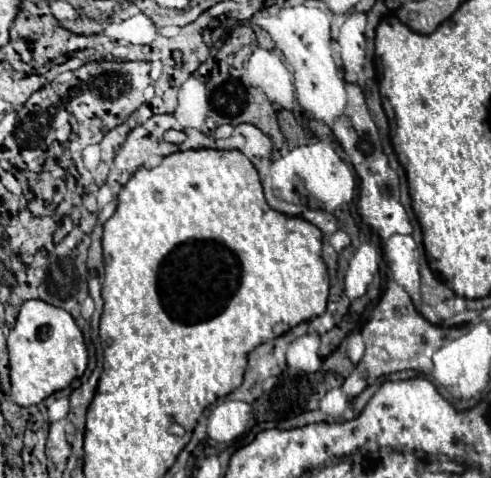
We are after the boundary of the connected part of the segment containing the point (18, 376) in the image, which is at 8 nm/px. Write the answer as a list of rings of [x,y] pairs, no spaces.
[[[38,299],[22,303],[16,325],[10,331],[6,344],[10,367],[10,396],[20,407],[38,405],[48,395],[66,389],[76,377],[82,377],[88,363],[84,335],[78,329],[74,317],[60,307],[48,305]]]

